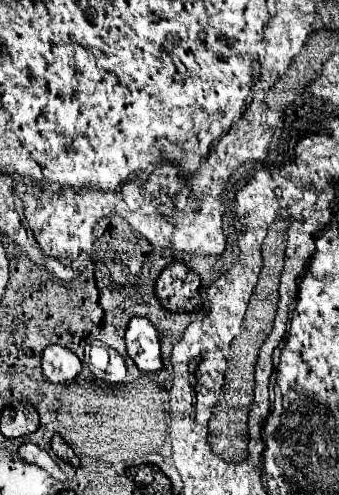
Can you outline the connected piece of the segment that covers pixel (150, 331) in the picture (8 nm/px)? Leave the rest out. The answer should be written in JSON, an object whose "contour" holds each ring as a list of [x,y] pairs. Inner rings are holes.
{"contour":[[[134,317],[130,321],[126,329],[126,351],[136,363],[136,367],[144,373],[158,371],[162,367],[158,331],[144,317]]]}

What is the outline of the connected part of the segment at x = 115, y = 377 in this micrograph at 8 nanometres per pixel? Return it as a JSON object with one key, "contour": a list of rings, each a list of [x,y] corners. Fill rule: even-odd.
{"contour":[[[88,345],[88,349],[86,349],[86,363],[88,363],[92,375],[94,375],[96,379],[102,379],[102,381],[108,381],[108,383],[122,383],[124,377],[126,377],[124,359],[122,359],[114,349],[110,349],[110,347],[106,347],[106,345],[102,345],[102,347],[108,351],[108,367],[106,367],[104,371],[100,371],[100,369],[96,369],[96,367],[92,365],[92,361],[90,361],[90,349],[92,349],[92,347]]]}

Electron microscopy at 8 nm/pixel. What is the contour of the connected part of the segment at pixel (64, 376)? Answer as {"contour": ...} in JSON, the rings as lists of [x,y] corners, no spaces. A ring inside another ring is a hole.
{"contour":[[[48,345],[42,353],[42,373],[50,383],[72,381],[82,369],[82,361],[62,345]]]}

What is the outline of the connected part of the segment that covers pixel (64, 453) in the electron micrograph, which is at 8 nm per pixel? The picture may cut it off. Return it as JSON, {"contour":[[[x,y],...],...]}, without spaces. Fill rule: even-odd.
{"contour":[[[58,433],[52,437],[52,451],[54,451],[56,457],[60,457],[62,461],[78,467],[78,457],[76,457],[76,453],[68,447],[68,443],[64,441],[64,437],[58,435]]]}

